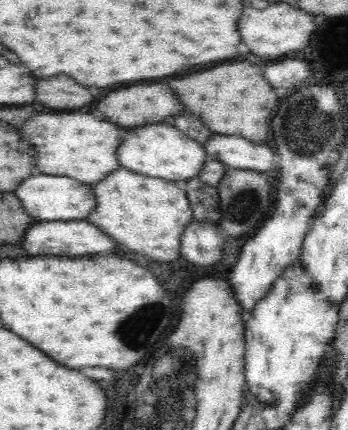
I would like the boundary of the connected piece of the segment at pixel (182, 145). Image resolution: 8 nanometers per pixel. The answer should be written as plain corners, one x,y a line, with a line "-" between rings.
168,121
123,129
122,135
122,141
115,149
117,164
146,177
156,177
181,185
186,180
198,175
198,171
206,159
204,145
182,134

